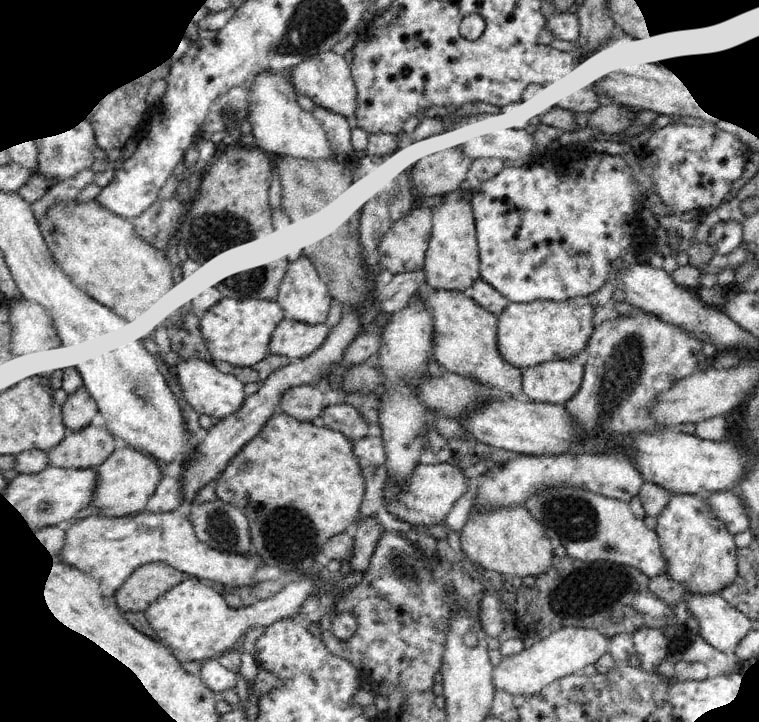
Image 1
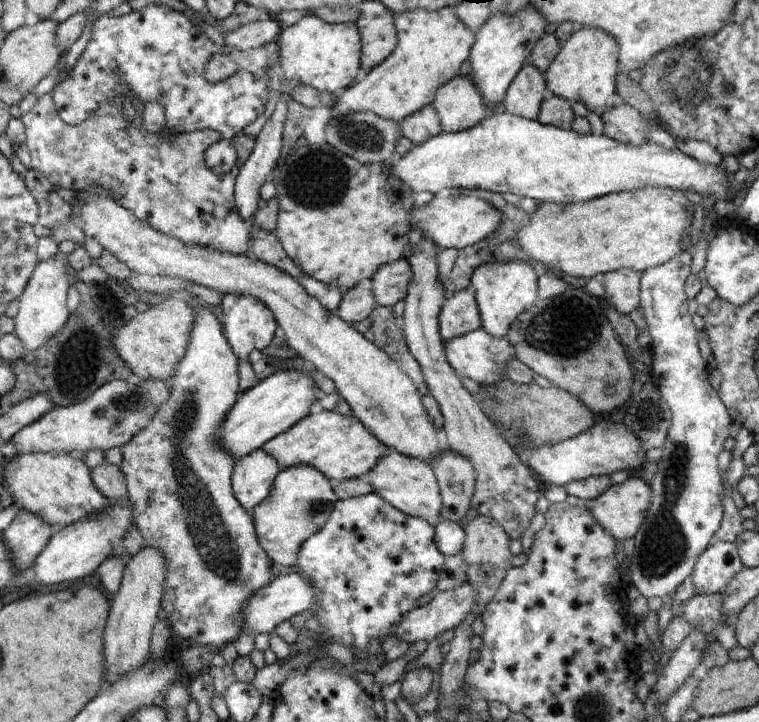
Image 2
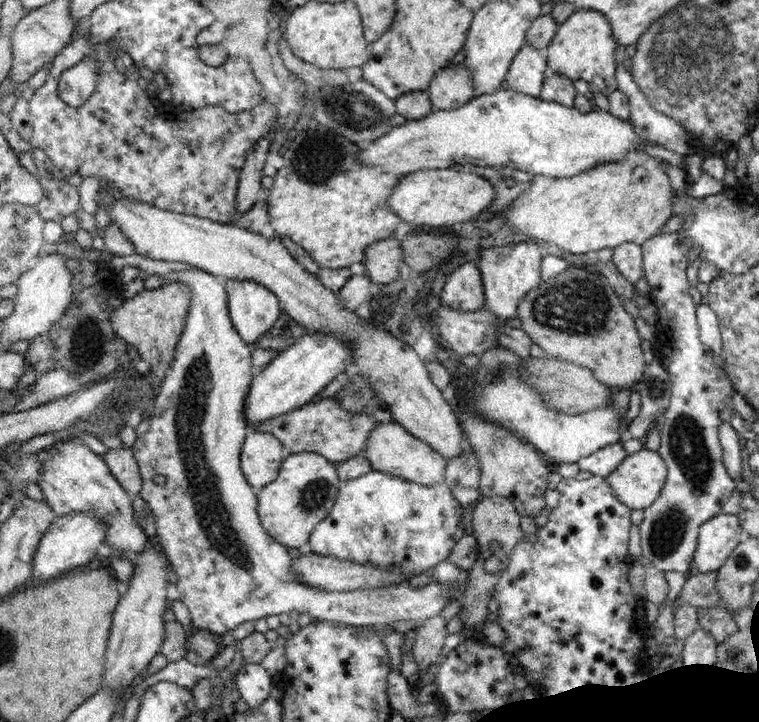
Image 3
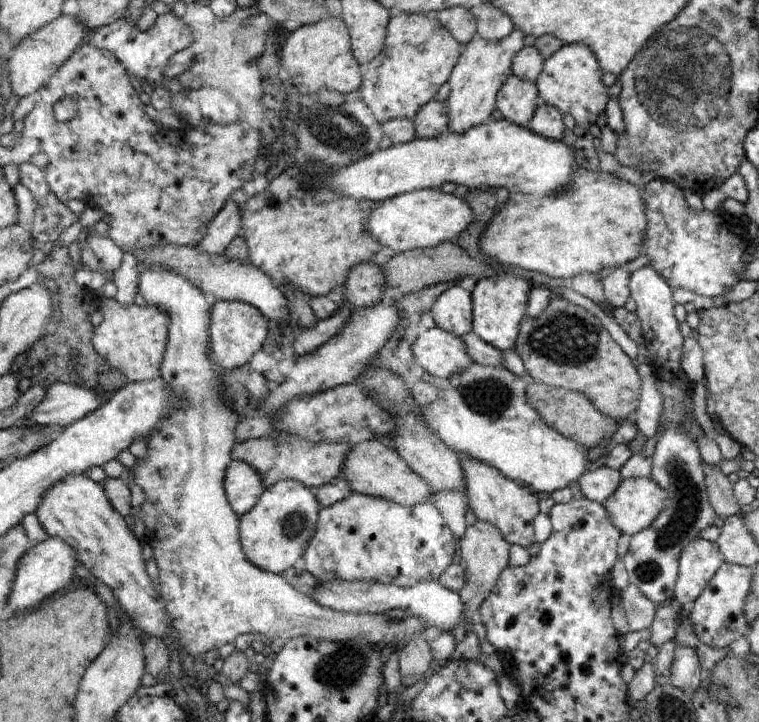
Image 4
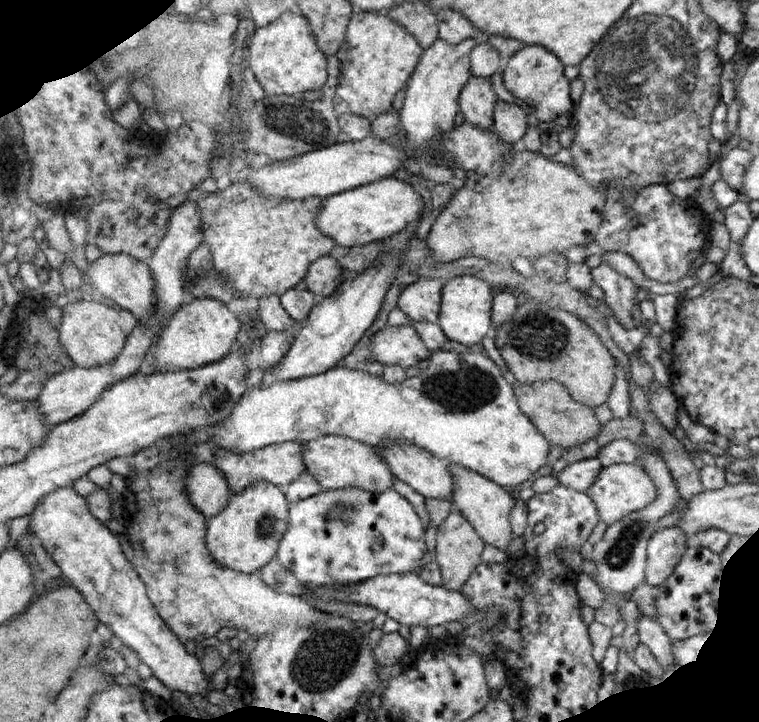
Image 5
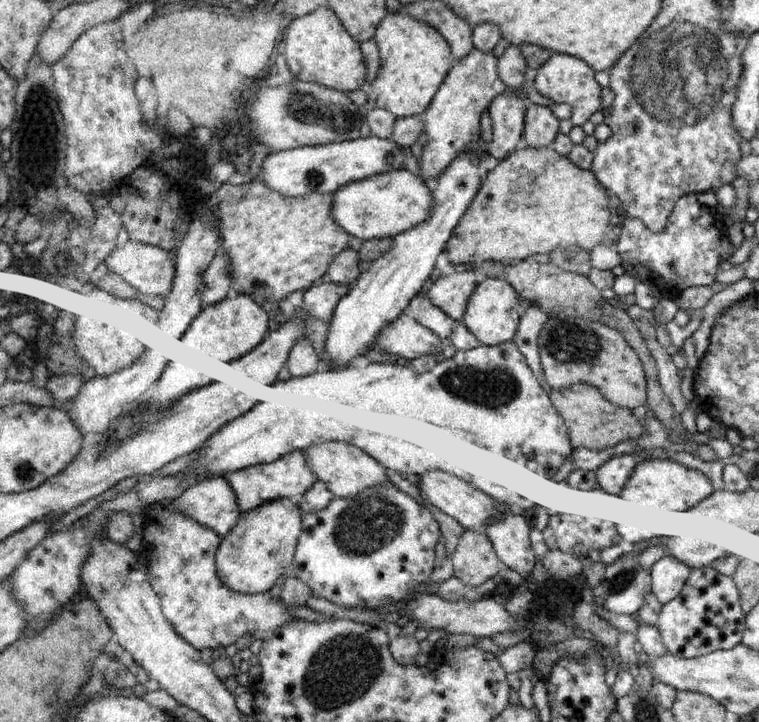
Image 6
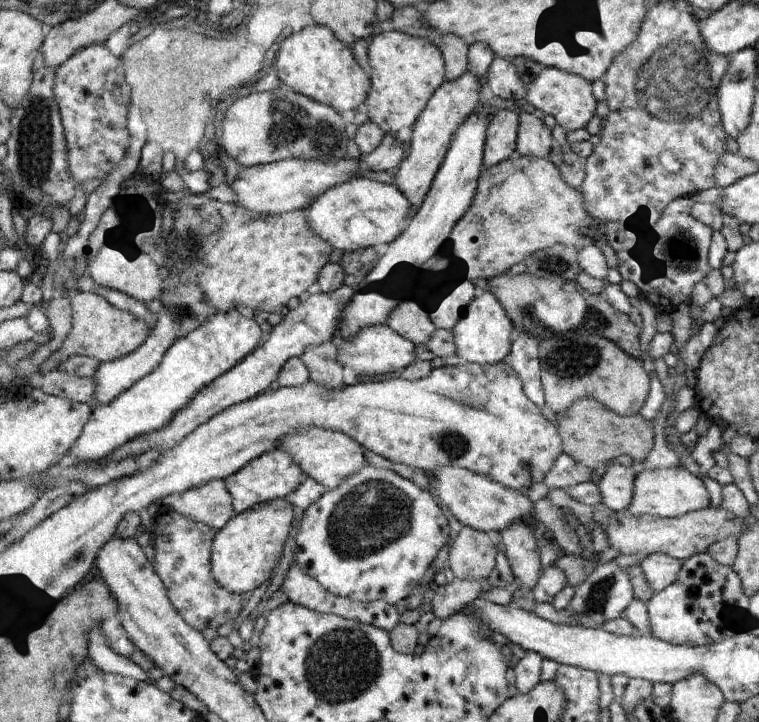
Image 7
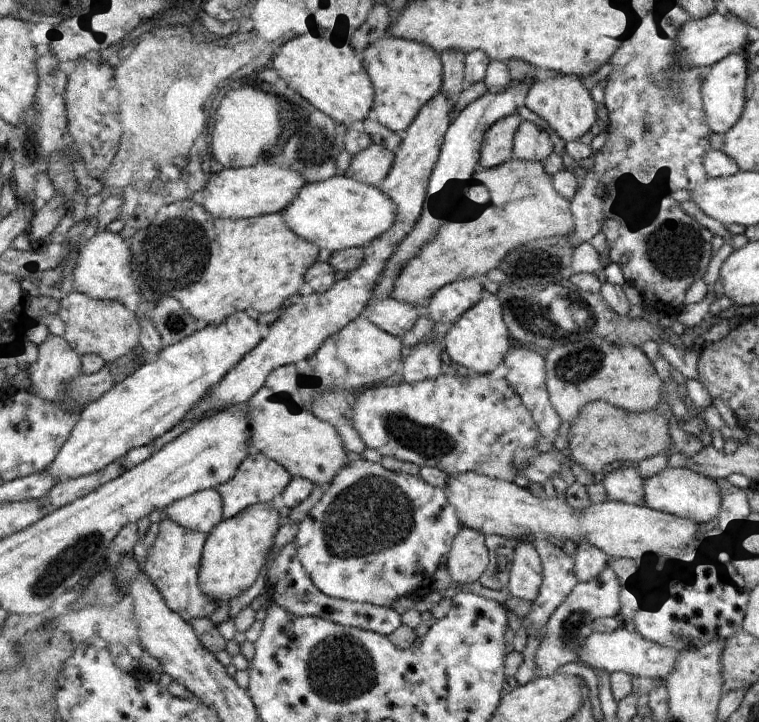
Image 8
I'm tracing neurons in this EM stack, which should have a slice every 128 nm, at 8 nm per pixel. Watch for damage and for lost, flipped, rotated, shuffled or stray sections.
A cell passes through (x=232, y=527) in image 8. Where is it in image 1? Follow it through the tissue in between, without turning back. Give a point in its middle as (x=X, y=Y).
(x=527, y=333)

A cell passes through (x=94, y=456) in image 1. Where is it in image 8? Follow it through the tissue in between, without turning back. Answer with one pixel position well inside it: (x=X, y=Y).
(x=497, y=148)

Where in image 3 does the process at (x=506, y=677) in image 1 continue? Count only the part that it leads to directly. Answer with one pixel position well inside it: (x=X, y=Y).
(x=45, y=294)

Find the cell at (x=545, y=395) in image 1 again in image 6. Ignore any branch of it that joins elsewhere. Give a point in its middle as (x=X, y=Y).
(x=213, y=501)

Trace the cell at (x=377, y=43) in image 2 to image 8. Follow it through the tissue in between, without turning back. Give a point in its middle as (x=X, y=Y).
(x=337, y=2)

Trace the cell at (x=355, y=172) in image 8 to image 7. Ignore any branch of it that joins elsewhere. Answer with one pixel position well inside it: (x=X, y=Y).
(x=387, y=157)

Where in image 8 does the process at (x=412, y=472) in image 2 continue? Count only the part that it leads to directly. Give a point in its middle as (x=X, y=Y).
(x=283, y=430)

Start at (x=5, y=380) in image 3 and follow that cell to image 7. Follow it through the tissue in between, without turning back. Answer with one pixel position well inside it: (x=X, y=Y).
(x=28, y=436)

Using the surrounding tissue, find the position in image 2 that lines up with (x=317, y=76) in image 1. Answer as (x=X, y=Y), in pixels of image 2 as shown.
(x=624, y=506)

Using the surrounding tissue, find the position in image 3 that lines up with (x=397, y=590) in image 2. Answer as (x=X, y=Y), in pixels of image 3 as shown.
(x=409, y=567)

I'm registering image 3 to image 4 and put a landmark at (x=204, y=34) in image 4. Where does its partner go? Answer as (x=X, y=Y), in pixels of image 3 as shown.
(x=208, y=14)

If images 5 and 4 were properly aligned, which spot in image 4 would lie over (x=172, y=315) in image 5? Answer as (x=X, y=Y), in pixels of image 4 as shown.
(x=200, y=317)

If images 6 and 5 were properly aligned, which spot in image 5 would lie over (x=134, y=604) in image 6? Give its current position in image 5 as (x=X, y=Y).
(x=117, y=589)

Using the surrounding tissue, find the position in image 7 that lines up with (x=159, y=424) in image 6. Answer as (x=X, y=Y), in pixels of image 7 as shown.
(x=163, y=413)

